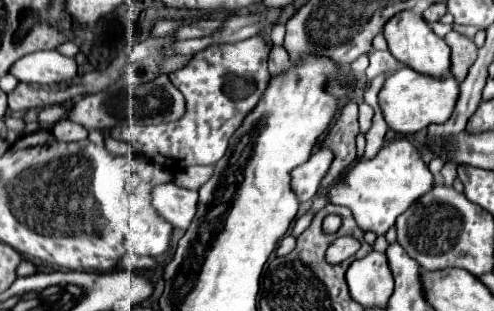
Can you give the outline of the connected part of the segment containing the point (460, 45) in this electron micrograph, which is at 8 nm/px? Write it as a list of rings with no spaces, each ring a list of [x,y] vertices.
[[[450,31],[446,37],[444,37],[446,45],[450,47],[452,55],[450,55],[450,73],[458,79],[458,81],[464,81],[466,75],[468,75],[468,69],[474,65],[476,61],[476,51],[478,47],[474,45],[472,39],[456,33],[456,31]]]

